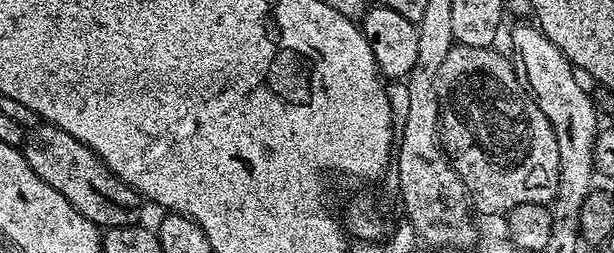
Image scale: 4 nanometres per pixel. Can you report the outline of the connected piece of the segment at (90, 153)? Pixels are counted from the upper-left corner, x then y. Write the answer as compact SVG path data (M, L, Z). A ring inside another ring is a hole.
M39 122L29 128L26 142L20 148L28 165L32 165L32 173L40 177L40 181L48 181L56 193L60 193L88 221L92 221L99 229L107 227L128 227L139 222L138 215L132 208L140 203L140 196L133 191L120 177L116 177L104 165L104 161L88 145L76 141L64 129L53 127L51 123Z

